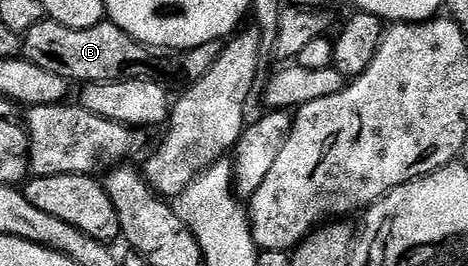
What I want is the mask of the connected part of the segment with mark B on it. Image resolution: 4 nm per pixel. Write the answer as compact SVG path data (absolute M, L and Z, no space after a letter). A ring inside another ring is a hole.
M44 17L37 25L33 25L33 29L22 32L21 38L22 58L33 65L41 65L41 69L49 69L49 73L57 73L57 77L72 84L79 83L78 85L116 83L139 76L154 79L156 83L168 83L172 88L175 86L186 89L201 81L201 77L209 73L209 69L223 52L223 43L216 41L200 47L190 47L188 51L168 54L166 50L151 47L148 43L136 43L133 37L129 37L129 33L125 33L125 29L110 21L93 25L93 29L69 29L69 25L61 25Z

